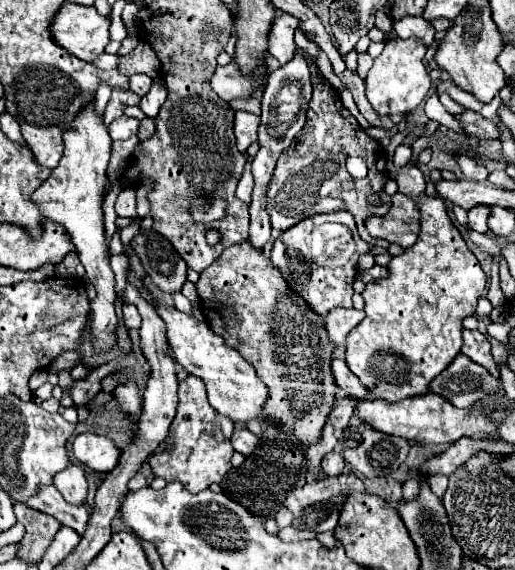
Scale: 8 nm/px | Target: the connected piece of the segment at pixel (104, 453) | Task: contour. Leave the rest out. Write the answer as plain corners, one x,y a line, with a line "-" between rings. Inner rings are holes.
81,433
73,441
75,461
97,473
109,473
119,461
119,447
103,435

